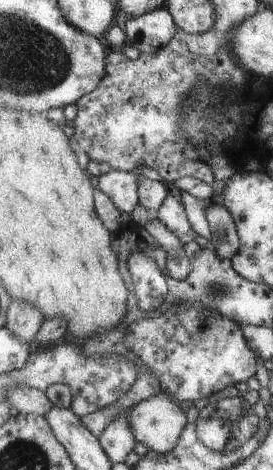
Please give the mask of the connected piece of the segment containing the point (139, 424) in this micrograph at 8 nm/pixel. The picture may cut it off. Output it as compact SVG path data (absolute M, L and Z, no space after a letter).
M161 392L135 406L129 412L128 420L137 442L146 446L149 452L166 454L177 447L188 424L188 414Z

